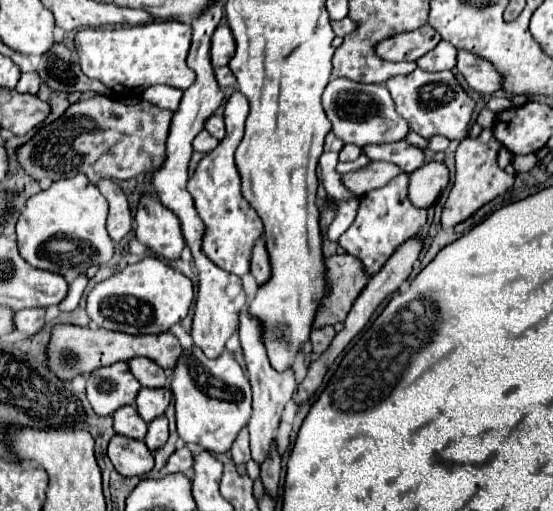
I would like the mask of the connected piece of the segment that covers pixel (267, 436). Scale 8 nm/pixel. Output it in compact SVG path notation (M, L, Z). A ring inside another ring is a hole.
M240 312L240 330L238 330L238 334L240 334L240 344L242 344L242 350L244 350L246 370L248 370L248 378L250 378L250 384L252 384L252 398L254 398L252 400L252 418L250 418L248 430L250 430L252 460L256 464L262 464L268 458L274 434L276 434L278 424L280 424L280 416L282 416L286 404L290 402L290 398L296 390L296 380L294 380L292 370L280 374L270 366L264 344L260 340L260 332L262 332L262 328L260 328L258 320L254 320L248 312Z

